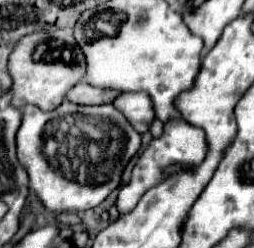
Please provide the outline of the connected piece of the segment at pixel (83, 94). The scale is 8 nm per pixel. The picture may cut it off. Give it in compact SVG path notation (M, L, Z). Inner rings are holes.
M80 82L76 84L74 88L70 88L66 92L66 100L68 102L74 102L74 104L106 104L110 102L112 98L116 98L118 92L116 90L98 90L94 86L86 86L86 82Z

